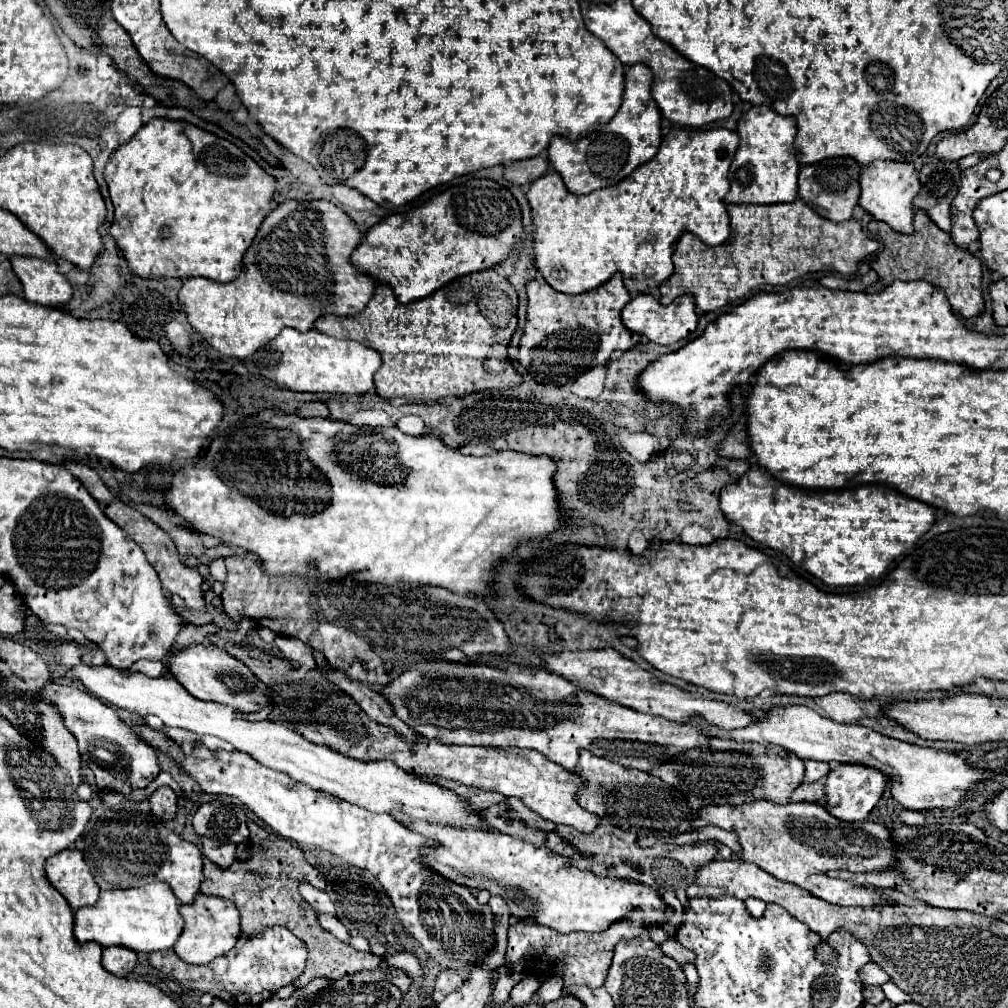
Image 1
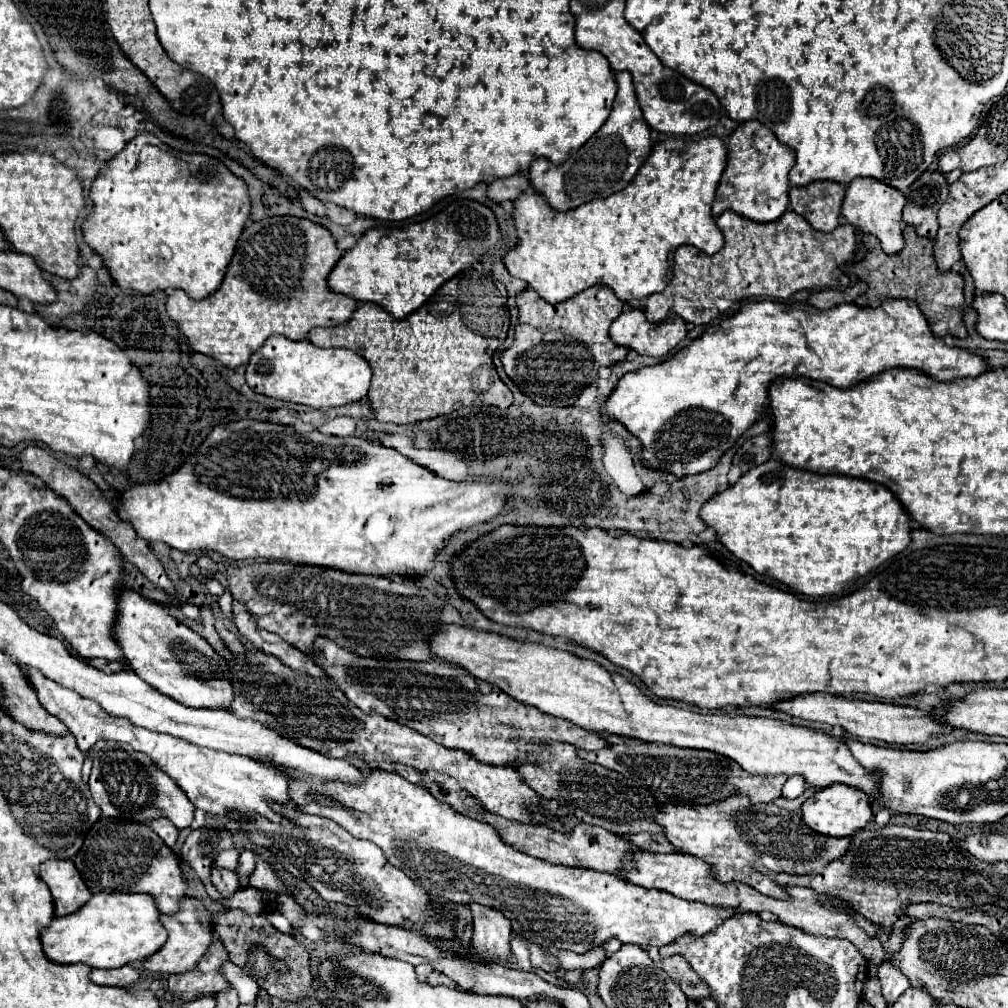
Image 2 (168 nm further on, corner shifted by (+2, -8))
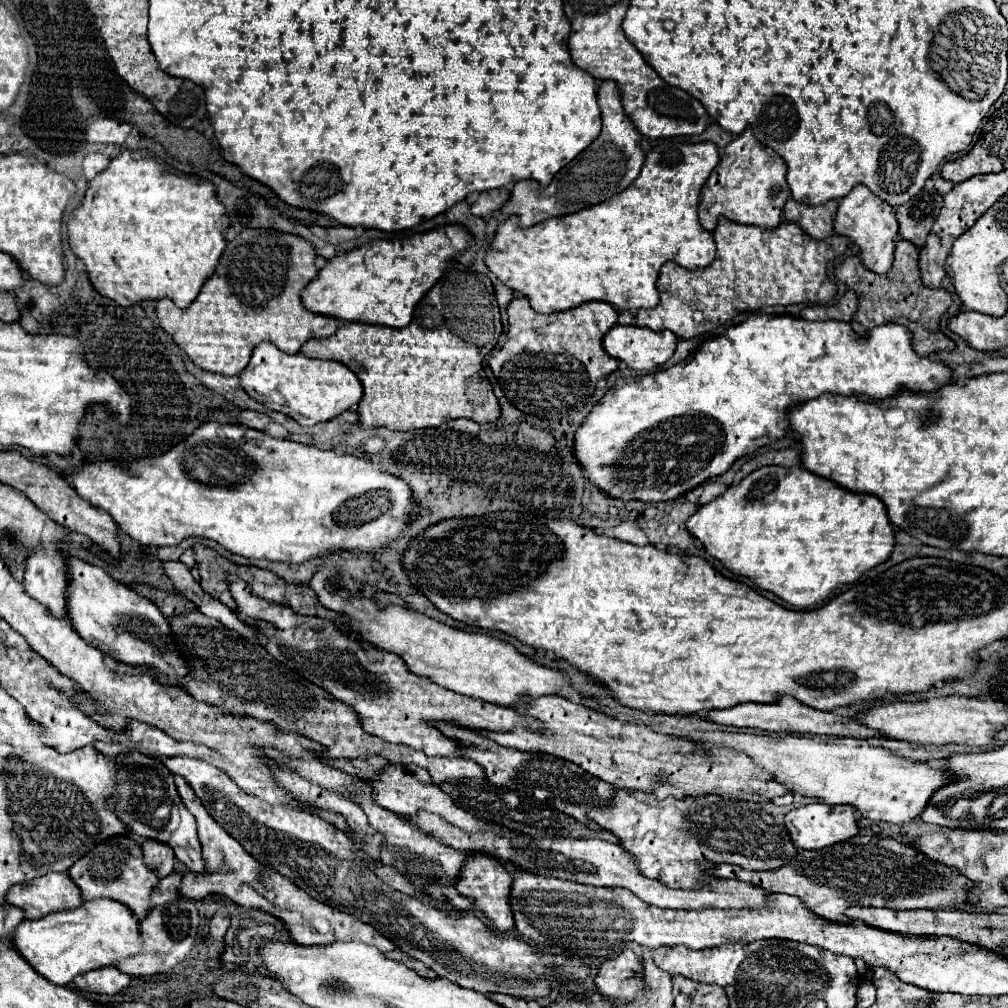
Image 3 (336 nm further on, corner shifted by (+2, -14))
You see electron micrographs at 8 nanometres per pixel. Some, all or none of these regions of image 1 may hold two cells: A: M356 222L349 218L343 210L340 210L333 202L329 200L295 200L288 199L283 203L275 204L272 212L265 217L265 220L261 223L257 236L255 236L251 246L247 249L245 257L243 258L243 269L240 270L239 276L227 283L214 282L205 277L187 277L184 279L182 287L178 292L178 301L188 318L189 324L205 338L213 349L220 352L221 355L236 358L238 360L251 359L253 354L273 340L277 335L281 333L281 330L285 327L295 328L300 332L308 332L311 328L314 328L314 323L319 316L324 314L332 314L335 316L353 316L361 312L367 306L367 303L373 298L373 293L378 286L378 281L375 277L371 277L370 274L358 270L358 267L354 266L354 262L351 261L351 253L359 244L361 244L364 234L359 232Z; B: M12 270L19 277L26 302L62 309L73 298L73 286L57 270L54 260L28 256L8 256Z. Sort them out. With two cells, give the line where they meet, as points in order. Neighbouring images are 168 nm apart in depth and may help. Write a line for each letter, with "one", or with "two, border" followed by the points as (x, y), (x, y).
A: one
B: one

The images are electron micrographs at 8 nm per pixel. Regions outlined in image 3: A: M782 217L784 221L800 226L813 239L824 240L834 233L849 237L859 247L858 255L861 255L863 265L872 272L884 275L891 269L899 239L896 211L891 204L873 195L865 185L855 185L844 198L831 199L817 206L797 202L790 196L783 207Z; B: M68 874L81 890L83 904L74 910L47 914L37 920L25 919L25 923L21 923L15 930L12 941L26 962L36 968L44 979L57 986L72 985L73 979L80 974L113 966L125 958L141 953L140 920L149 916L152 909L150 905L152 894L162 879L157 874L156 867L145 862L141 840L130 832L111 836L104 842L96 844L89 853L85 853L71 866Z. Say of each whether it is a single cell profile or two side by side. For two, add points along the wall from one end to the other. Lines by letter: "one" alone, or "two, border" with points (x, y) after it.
A: two, border (839, 200), (833, 217), (834, 232)
B: two, border (83, 901), (100, 896), (110, 897), (122, 902), (140, 919)

